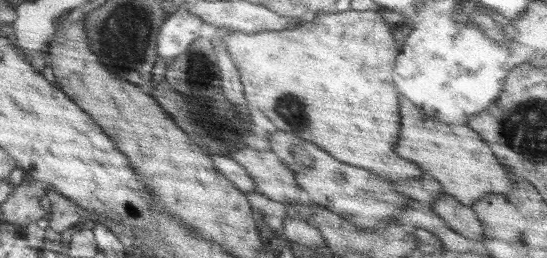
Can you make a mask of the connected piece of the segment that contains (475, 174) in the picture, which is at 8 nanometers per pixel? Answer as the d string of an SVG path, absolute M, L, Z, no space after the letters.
M407 103L407 111L401 111L401 131L393 151L399 157L416 163L428 176L441 184L445 194L463 205L470 206L490 193L506 194L512 190L507 169L497 161L491 148L485 145L485 140L473 129L467 125L441 123L425 115L413 103Z

